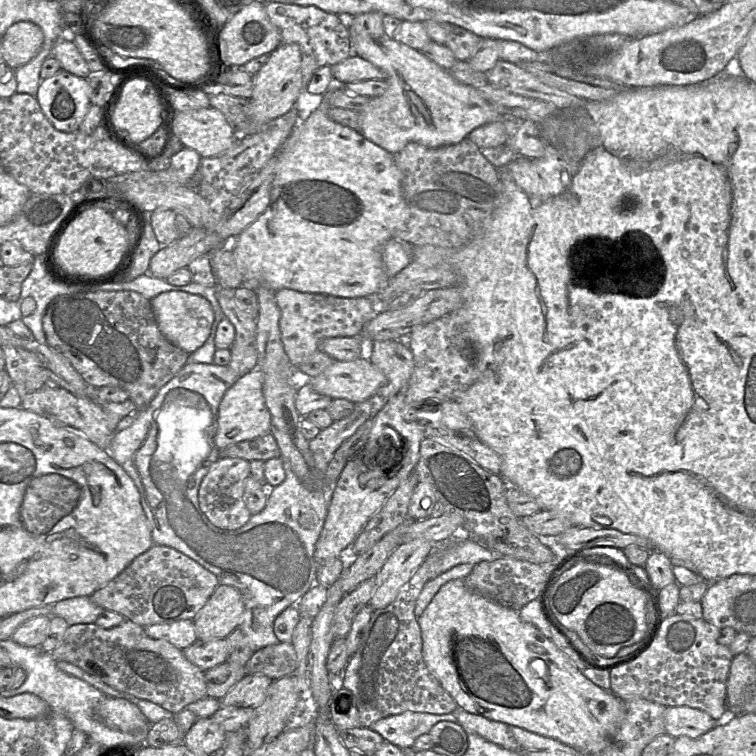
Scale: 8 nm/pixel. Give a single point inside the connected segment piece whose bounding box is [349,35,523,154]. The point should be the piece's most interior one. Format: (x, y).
(424, 104)

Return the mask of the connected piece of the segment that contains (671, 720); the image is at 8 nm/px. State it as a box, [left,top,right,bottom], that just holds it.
[664,706,716,739]

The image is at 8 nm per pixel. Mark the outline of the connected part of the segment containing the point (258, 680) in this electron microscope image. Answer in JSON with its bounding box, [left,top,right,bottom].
[220,674,272,708]

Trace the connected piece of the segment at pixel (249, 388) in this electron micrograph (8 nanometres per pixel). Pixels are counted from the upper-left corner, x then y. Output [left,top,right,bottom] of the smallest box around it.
[214,368,271,452]

